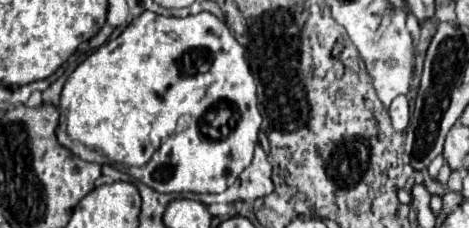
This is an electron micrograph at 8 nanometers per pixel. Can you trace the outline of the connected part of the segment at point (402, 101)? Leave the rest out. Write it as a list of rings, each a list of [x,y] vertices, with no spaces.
[[[398,95],[390,107],[388,107],[388,115],[390,115],[390,121],[392,121],[392,127],[394,131],[404,131],[408,127],[408,121],[410,121],[410,111],[408,111],[408,99],[406,95]]]

